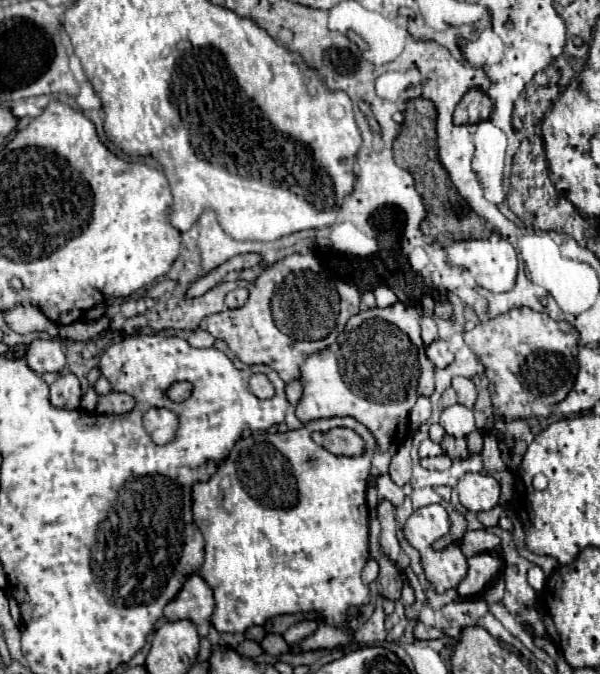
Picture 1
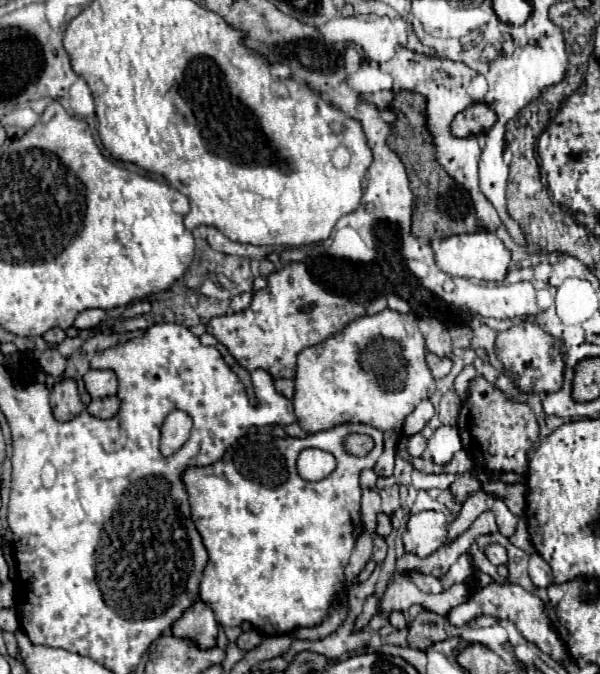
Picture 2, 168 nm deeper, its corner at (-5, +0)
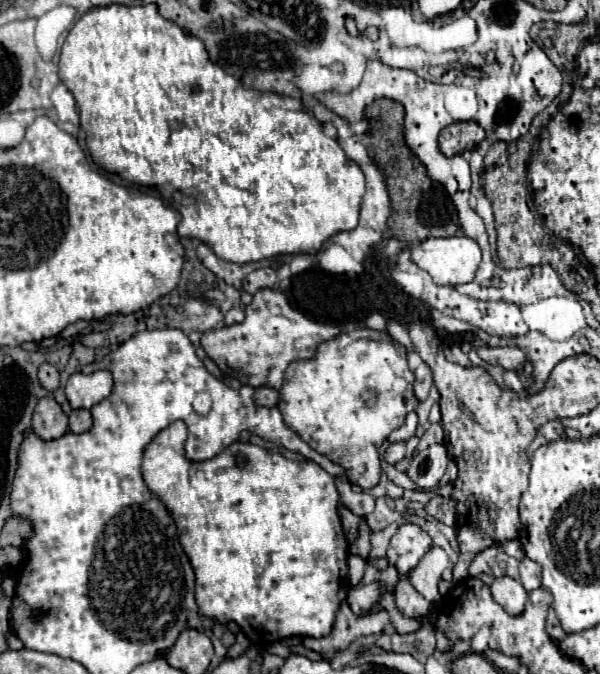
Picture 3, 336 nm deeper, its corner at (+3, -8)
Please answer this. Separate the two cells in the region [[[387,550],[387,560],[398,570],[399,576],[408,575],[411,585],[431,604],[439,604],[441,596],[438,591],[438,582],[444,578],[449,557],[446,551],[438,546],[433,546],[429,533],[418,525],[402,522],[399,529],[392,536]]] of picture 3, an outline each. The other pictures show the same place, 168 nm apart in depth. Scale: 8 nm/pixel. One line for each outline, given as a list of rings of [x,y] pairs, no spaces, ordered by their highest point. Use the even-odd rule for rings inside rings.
[[[402,522],[399,523],[399,529],[392,536],[387,550],[387,560],[398,570],[399,576],[408,575],[424,557],[425,553],[431,549],[432,542],[429,533],[425,532],[418,525]]]
[[[431,546],[424,557],[412,571],[409,571],[411,585],[431,604],[439,604],[441,596],[438,591],[438,582],[444,578],[449,557],[446,551],[438,546]]]

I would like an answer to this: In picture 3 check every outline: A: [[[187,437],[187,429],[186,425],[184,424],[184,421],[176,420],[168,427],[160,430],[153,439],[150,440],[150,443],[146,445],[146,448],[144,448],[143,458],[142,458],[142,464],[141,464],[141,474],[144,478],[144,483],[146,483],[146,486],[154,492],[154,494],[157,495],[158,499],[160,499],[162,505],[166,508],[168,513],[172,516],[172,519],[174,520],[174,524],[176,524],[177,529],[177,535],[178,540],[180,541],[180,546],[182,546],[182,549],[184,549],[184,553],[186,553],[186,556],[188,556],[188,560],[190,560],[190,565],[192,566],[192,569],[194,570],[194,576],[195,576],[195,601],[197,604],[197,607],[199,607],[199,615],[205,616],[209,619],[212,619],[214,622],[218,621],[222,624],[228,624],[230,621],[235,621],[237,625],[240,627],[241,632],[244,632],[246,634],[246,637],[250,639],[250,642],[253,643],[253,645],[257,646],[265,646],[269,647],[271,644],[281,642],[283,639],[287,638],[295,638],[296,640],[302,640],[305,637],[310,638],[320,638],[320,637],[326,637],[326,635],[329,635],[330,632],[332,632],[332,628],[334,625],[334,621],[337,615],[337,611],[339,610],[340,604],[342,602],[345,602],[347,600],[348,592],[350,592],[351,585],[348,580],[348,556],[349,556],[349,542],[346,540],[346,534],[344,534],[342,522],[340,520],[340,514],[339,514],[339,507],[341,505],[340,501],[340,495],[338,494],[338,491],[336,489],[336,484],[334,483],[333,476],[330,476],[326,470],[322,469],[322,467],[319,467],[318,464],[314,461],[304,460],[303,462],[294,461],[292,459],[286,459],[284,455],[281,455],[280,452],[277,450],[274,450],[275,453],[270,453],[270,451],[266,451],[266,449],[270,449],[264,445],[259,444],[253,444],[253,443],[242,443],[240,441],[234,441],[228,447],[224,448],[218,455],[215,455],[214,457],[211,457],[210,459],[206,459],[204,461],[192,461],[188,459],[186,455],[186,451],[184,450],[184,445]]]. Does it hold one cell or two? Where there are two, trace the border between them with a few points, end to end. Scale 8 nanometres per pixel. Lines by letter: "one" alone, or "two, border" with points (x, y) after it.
A: one

